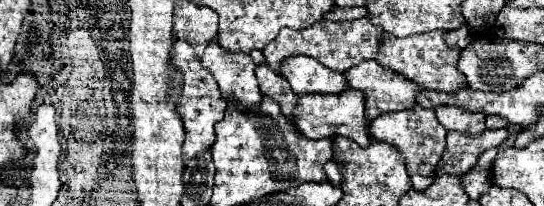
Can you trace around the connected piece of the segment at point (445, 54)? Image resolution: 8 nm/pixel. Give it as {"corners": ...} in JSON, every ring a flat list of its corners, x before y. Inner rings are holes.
{"corners":[[368,17,358,19,358,21,328,21,320,19,312,27,294,31,294,29,282,29,278,37,264,47,264,57,266,63,272,71,278,71,282,67,282,61,288,57,296,55,306,55,322,65,336,69,336,71,346,71,354,65,358,65,364,59,376,59,380,65,390,67,410,81,418,83,424,89,434,89,434,91,444,91,444,93,456,93,458,89,466,89,466,77,458,73,458,57,462,49,450,47,446,43,446,33,444,29,422,33,422,35,412,35,406,39,394,37,378,25,374,25]]}

